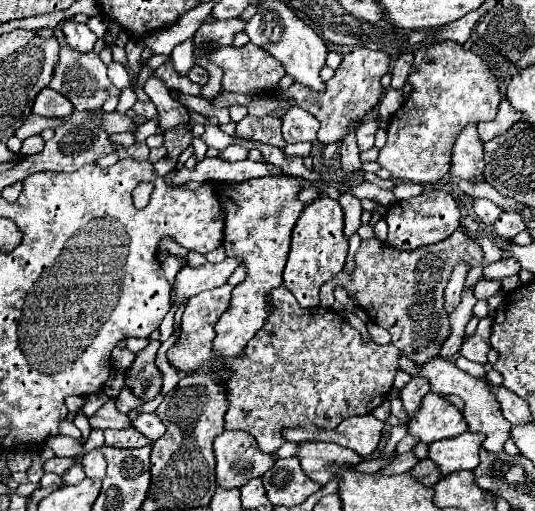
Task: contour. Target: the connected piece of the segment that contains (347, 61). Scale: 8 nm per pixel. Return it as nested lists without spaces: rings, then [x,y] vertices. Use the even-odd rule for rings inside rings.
[[[359,47],[359,49],[353,49],[351,53],[347,53],[341,61],[341,65],[335,69],[335,75],[333,79],[325,81],[325,91],[319,93],[319,91],[309,91],[309,87],[301,87],[299,83],[293,83],[289,89],[283,89],[283,91],[263,91],[259,95],[267,95],[267,97],[275,97],[281,99],[281,101],[291,101],[309,111],[311,115],[315,115],[321,123],[321,129],[319,129],[319,143],[321,145],[331,145],[331,143],[339,143],[351,129],[357,129],[361,119],[377,107],[377,103],[381,101],[383,97],[383,87],[381,87],[381,77],[389,71],[389,55],[383,53],[383,51],[371,51],[371,49],[365,49],[365,47]]]

